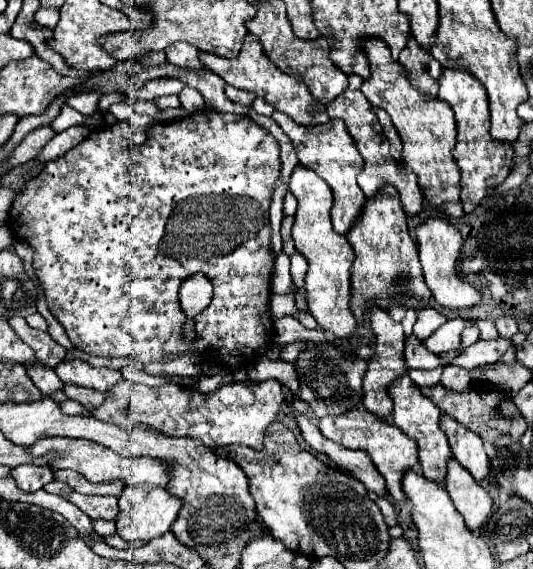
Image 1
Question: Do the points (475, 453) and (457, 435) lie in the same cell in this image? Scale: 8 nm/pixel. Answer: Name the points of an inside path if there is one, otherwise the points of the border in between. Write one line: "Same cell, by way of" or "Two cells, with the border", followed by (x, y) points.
Same cell, by way of (469, 442)

